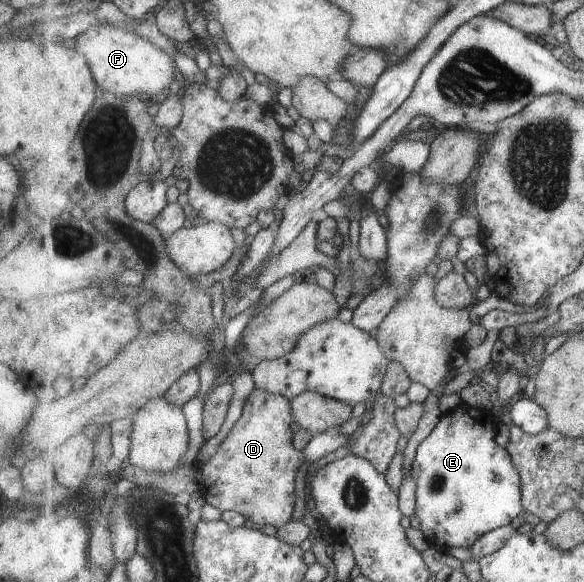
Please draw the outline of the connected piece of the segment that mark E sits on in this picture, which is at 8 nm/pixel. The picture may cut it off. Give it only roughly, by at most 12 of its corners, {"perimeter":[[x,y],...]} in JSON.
{"perimeter":[[461,403],[419,446],[416,514],[442,553],[526,512],[493,411]]}

